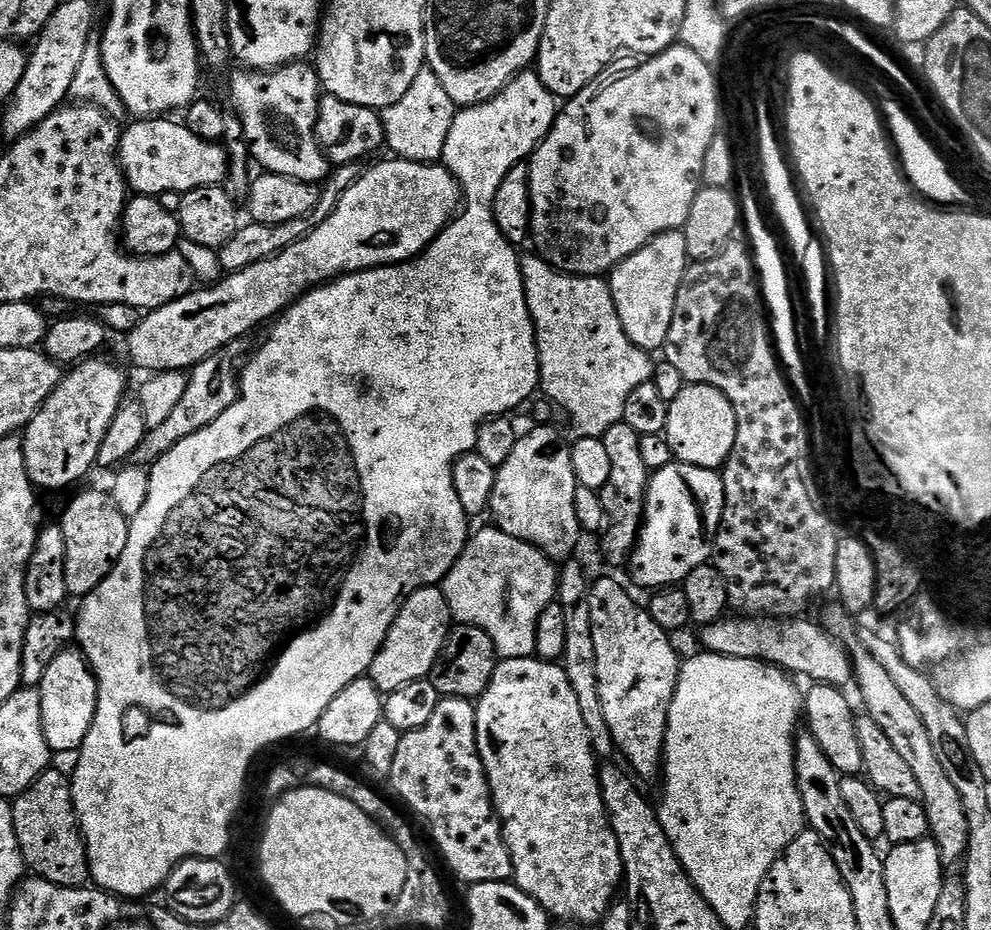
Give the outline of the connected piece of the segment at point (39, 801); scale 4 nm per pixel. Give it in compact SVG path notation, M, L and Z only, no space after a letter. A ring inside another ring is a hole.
M49 767L20 796L11 801L14 814L14 830L18 838L18 846L24 855L25 865L41 880L49 880L58 886L82 888L89 883L88 847L84 845L84 833L80 831L80 820L76 817L76 807L72 801L72 782L56 769Z

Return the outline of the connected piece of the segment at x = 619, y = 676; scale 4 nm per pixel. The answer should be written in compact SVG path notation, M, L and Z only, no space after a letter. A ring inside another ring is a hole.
M595 581L588 589L588 601L594 654L598 657L598 698L602 698L606 726L619 755L628 759L627 767L641 781L655 776L657 779L664 763L668 711L680 677L682 656L672 645L673 637L650 618L647 607L641 601L639 604L618 581Z

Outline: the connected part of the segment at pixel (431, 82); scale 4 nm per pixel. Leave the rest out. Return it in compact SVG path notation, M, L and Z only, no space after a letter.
M425 66L414 78L410 90L398 98L389 108L383 109L384 142L393 157L402 160L413 160L419 164L430 164L439 161L444 155L446 138L450 134L450 126L454 122L458 106L446 94L442 82L438 82L438 74Z

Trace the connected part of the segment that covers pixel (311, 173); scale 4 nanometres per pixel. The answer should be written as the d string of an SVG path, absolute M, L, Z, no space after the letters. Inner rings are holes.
M297 62L286 64L275 70L239 70L232 76L232 108L231 111L241 120L243 138L247 141L248 150L253 161L261 165L263 171L293 176L301 182L316 182L321 179L320 171L329 167L324 151L316 141L316 123L322 85L319 75L311 63Z

